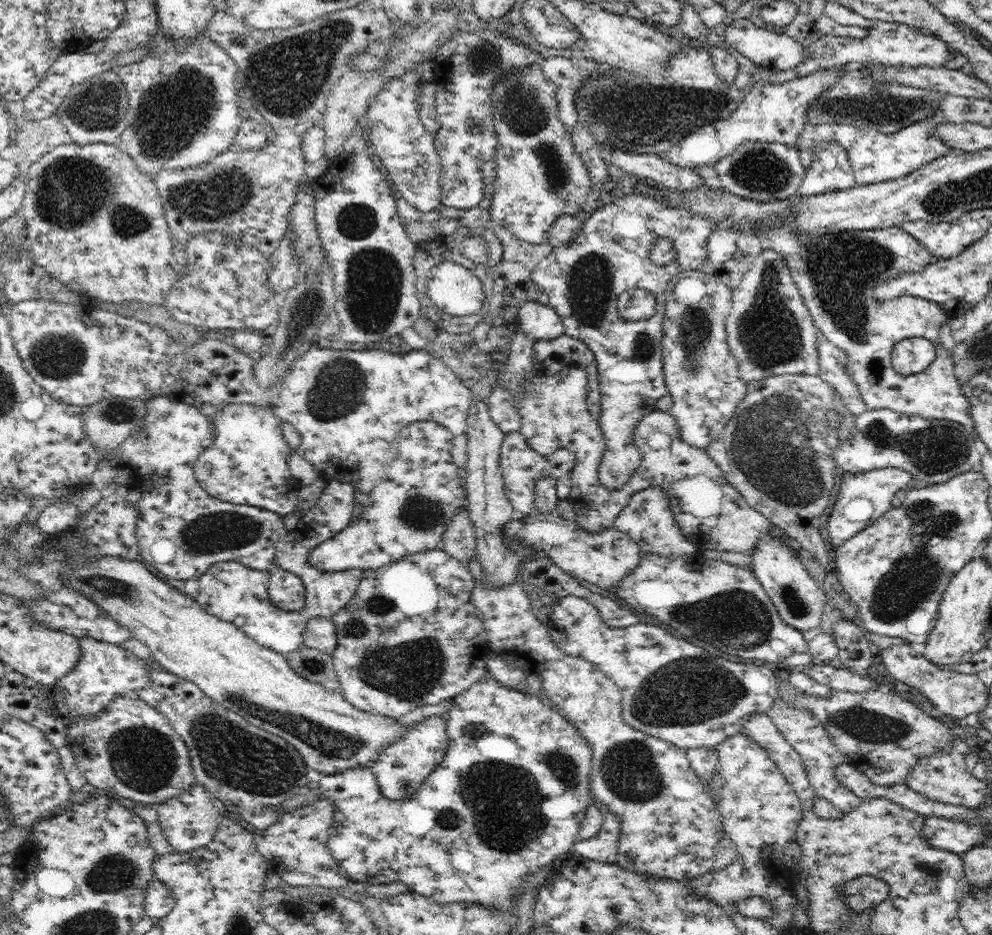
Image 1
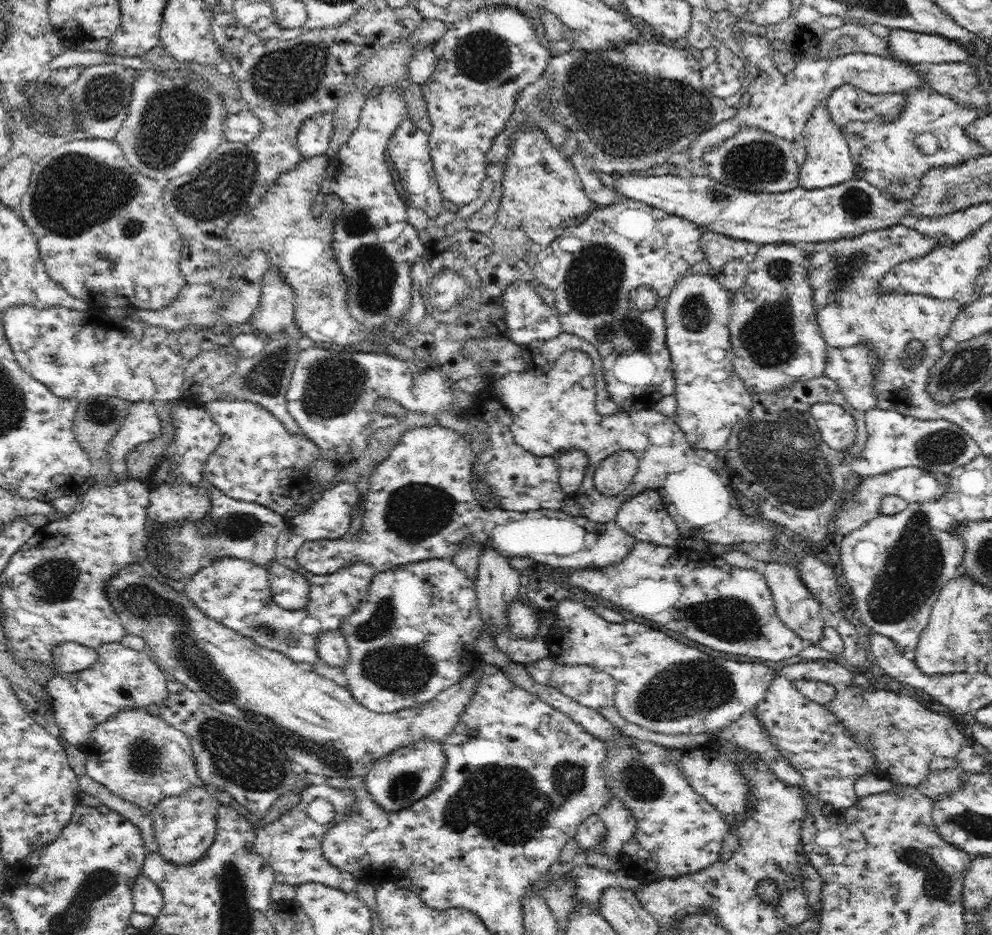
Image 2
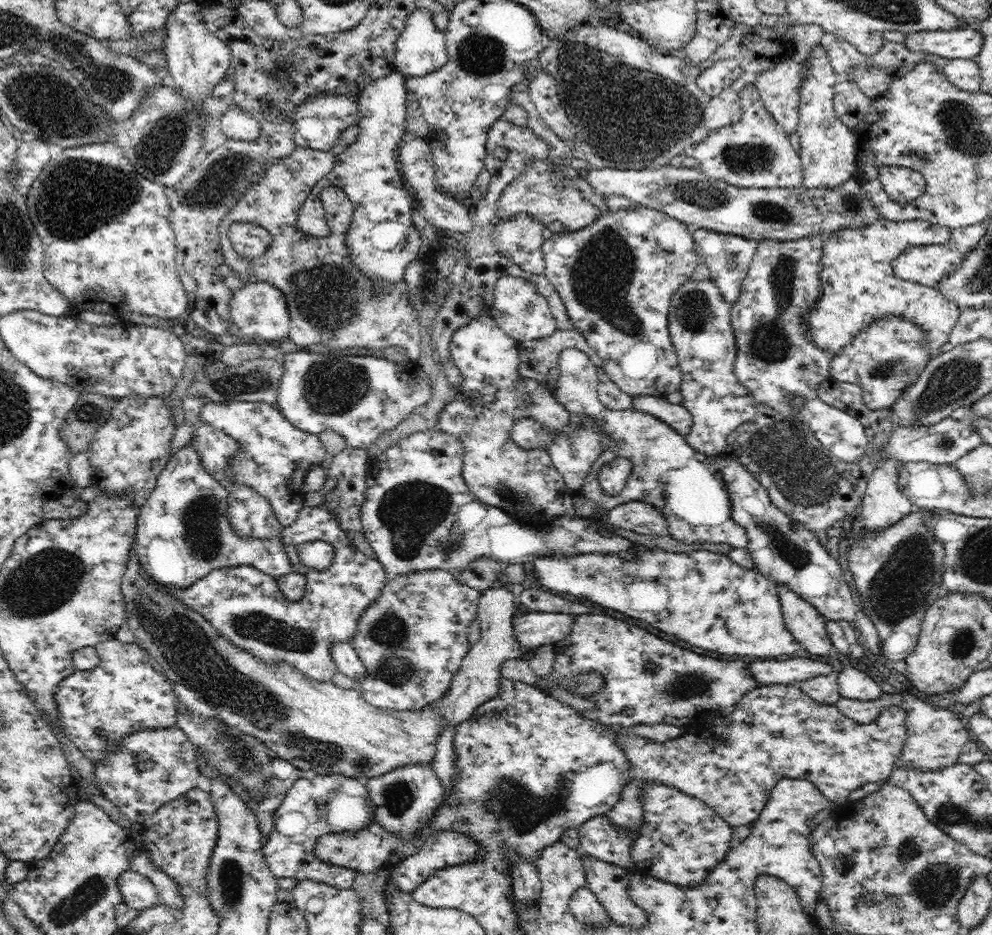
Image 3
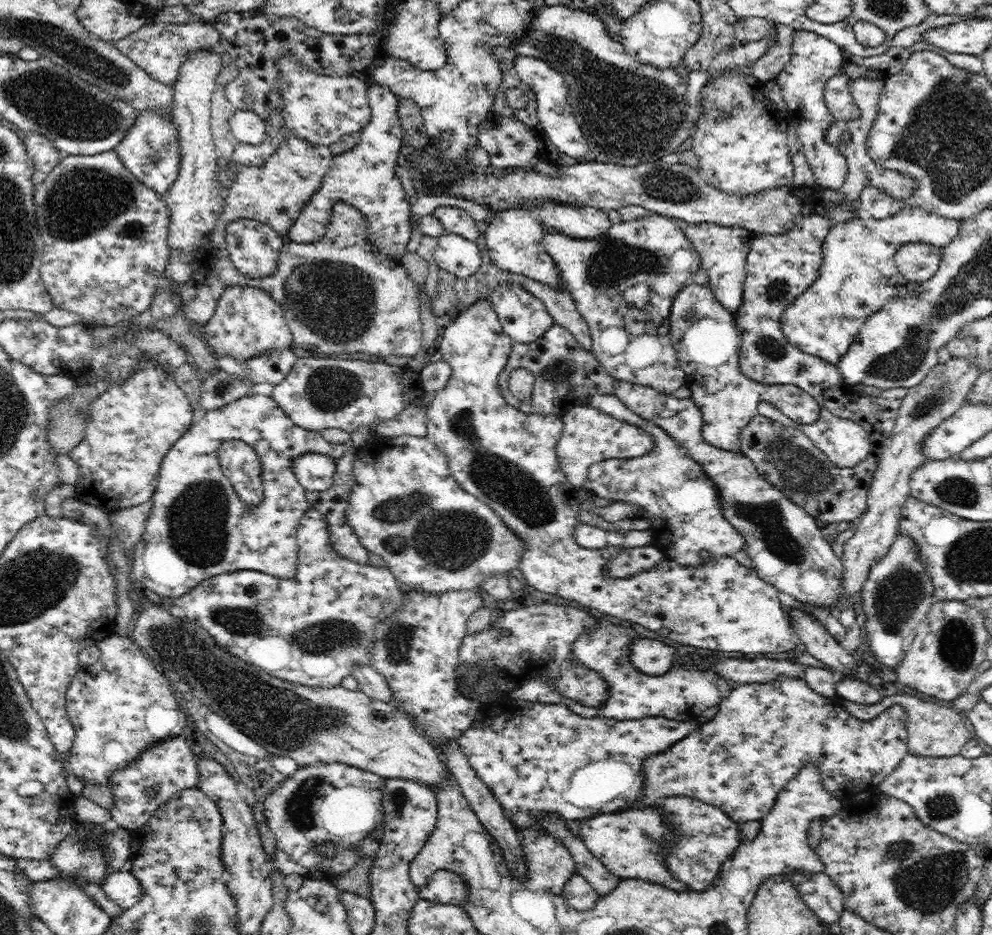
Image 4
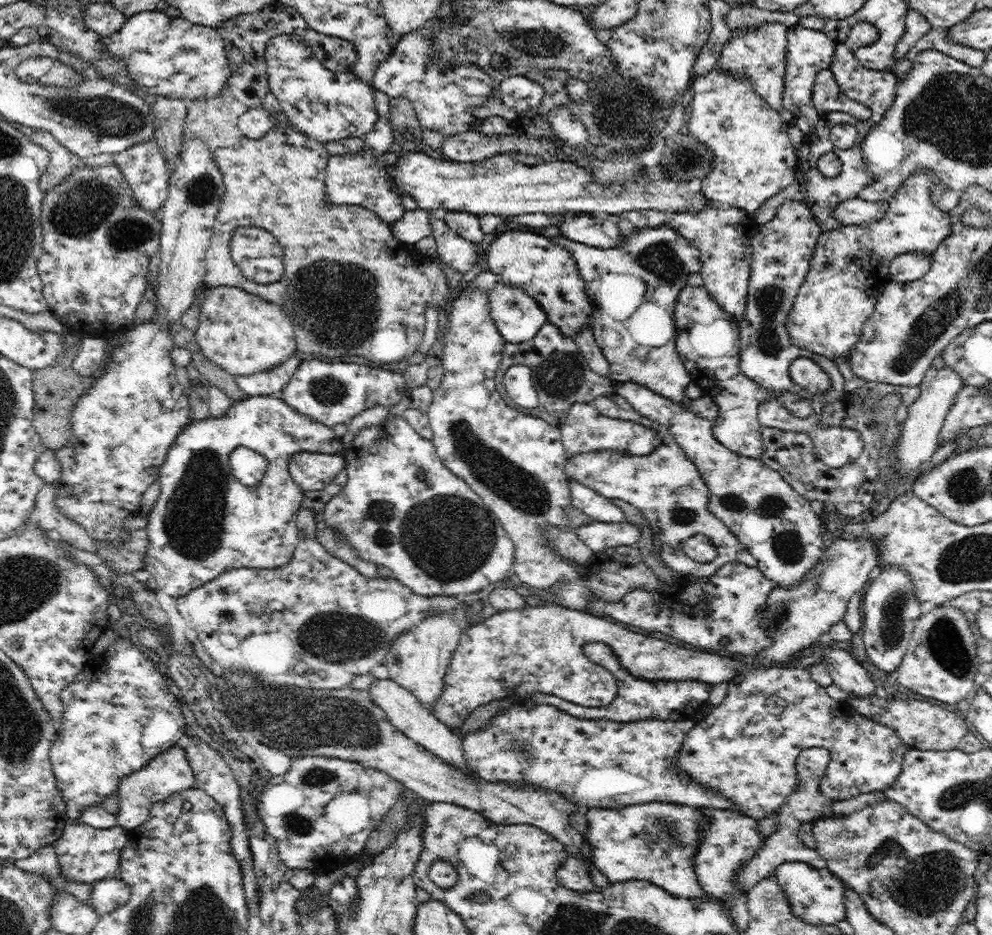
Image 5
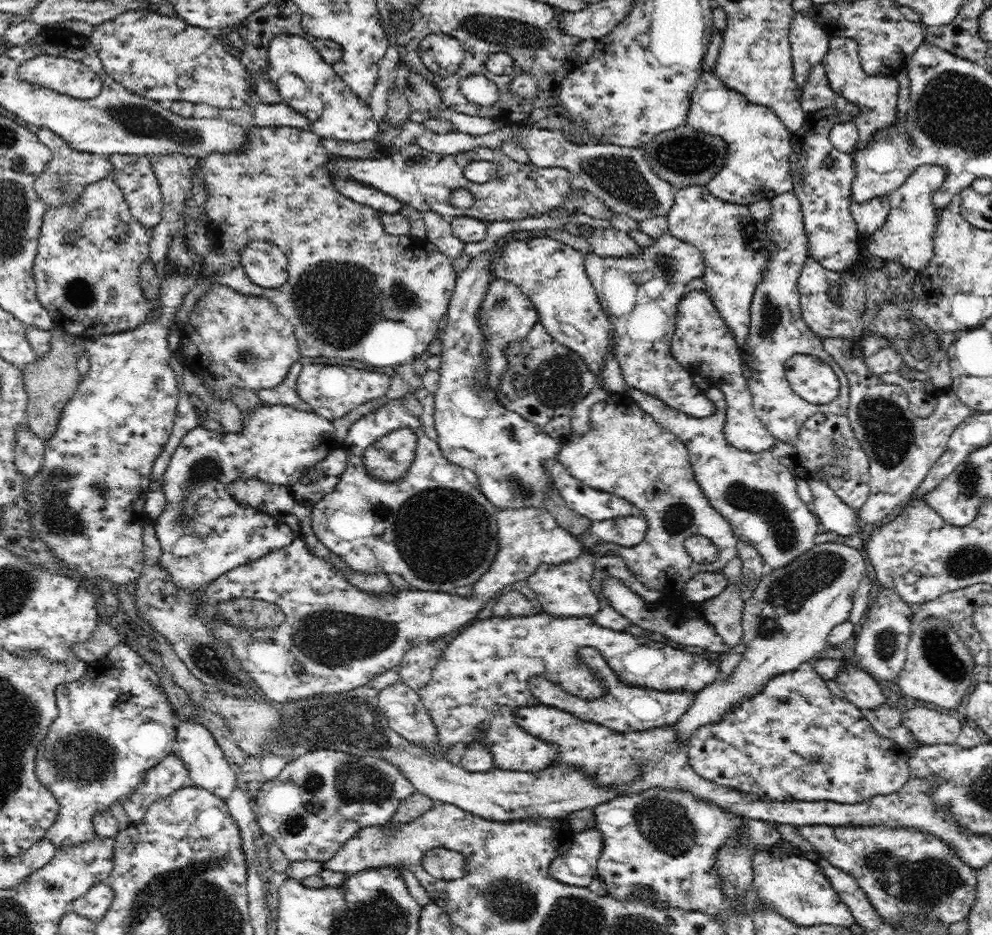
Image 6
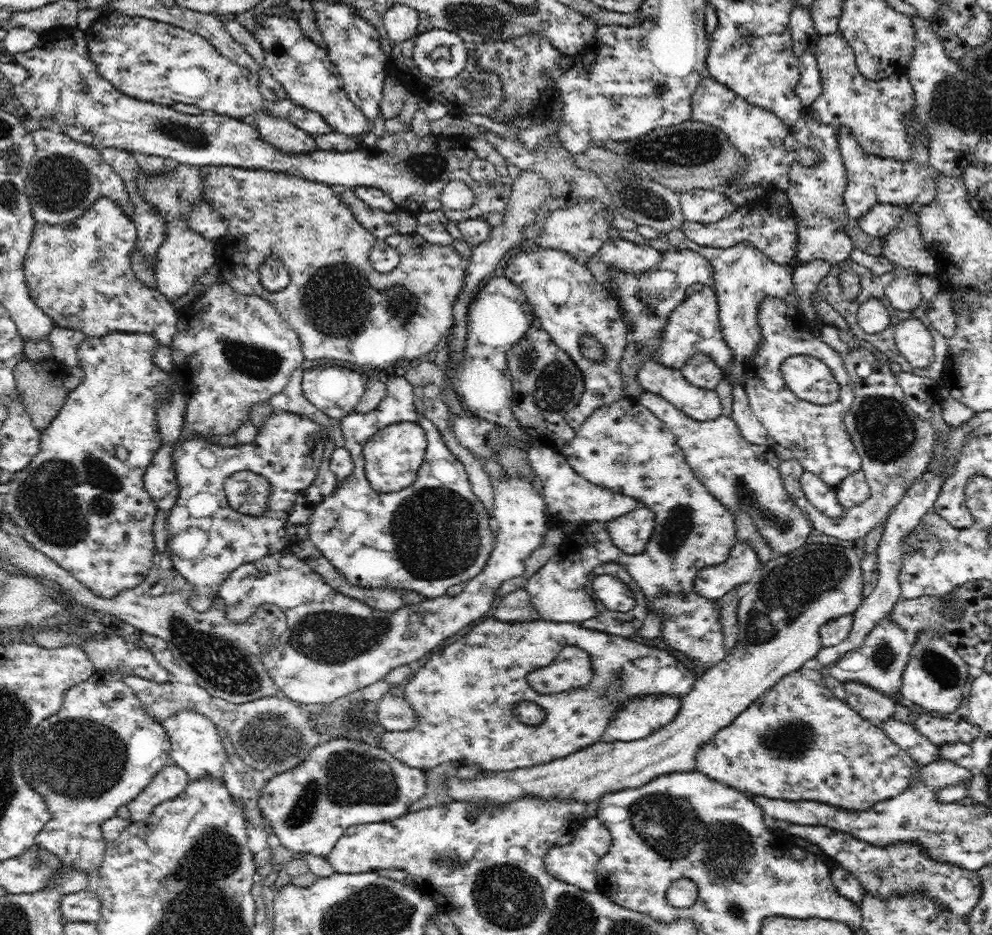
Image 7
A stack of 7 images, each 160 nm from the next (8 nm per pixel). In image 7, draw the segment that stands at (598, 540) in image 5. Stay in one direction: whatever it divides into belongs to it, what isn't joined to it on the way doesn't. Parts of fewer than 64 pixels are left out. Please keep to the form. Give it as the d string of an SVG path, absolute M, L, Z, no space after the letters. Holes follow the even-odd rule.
M641 504L632 512L627 512L618 518L605 522L612 542L621 552L629 555L644 552L653 529L655 514L649 507Z

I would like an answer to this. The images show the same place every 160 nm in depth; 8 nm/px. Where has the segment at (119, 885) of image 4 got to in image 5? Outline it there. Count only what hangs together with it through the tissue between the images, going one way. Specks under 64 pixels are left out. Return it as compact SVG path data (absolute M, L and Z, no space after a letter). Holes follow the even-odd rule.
M117 875L92 883L92 894L88 905L101 917L129 900L130 889Z

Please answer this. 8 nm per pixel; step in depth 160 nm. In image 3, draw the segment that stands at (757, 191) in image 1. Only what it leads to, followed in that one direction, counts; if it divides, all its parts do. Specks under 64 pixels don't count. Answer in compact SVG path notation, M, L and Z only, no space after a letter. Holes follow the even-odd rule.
M749 83L738 94L742 117L736 125L728 125L717 129L713 134L698 144L693 151L693 157L700 162L699 169L707 177L722 179L726 184L739 188L797 188L803 185L803 168L801 158L794 146L790 144L789 133L780 126L762 102L759 90L755 83Z

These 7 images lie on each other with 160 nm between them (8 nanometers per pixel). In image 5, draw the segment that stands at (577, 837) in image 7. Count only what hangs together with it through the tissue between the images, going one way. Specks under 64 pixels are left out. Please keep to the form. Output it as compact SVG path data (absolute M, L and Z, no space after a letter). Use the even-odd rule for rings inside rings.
M586 839L580 848L580 856L569 854L556 870L556 878L561 885L576 892L592 892L595 884L590 876L591 846Z

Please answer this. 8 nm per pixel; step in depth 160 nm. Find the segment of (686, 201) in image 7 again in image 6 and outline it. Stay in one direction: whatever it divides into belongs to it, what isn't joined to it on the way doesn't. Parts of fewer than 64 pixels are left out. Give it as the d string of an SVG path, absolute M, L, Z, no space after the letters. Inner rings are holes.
M693 185L678 189L672 210L667 214L668 231L677 239L700 250L705 259L702 279L725 324L731 329L738 346L748 339L751 322L751 302L768 266L768 251L756 233L756 221L748 205L724 202L712 195L708 186Z

